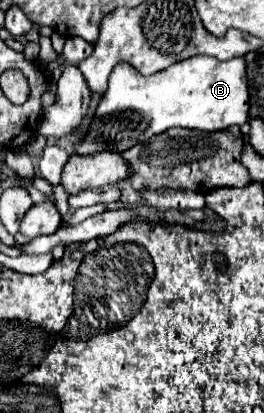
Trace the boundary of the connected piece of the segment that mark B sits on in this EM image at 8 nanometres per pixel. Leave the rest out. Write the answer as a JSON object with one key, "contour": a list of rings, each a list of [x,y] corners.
{"contour":[[[196,55],[190,59],[184,59],[152,77],[140,77],[132,65],[118,65],[108,81],[108,89],[100,99],[100,105],[96,109],[96,119],[90,125],[90,131],[86,135],[86,141],[76,145],[76,153],[96,153],[104,149],[112,151],[126,151],[136,143],[148,141],[150,137],[164,133],[164,129],[170,127],[186,127],[186,129],[198,129],[198,131],[216,131],[226,129],[232,125],[244,125],[248,121],[248,77],[246,77],[246,61],[242,59],[230,59],[230,61],[218,61],[210,55]]]}

